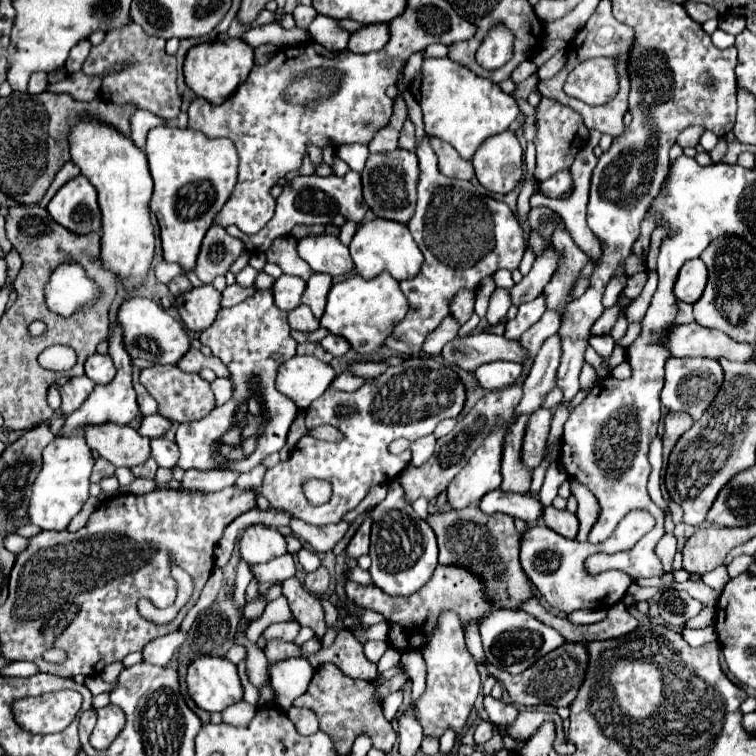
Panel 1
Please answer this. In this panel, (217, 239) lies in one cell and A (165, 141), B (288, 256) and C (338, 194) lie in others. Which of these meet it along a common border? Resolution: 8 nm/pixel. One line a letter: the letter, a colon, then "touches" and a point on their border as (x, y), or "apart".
A: touches (200, 246)
B: apart
C: touches (235, 236)

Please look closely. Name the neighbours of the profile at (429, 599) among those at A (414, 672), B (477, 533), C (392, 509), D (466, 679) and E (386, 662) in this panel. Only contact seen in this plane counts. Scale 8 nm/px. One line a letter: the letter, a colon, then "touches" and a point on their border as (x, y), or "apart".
A: touches (411, 649)
B: touches (476, 573)
C: touches (409, 593)
D: touches (437, 623)
E: touches (396, 647)

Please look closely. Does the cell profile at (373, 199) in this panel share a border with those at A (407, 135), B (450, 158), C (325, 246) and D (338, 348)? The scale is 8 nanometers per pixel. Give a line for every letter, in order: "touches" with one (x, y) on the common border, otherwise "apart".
A: touches (405, 149)
B: apart
C: apart
D: apart

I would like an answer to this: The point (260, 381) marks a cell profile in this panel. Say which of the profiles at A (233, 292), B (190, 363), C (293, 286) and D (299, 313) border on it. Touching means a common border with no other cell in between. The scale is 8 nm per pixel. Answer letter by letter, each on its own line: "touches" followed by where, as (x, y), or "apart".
A: touches (237, 303)
B: touches (223, 364)
C: touches (275, 303)
D: touches (287, 321)

